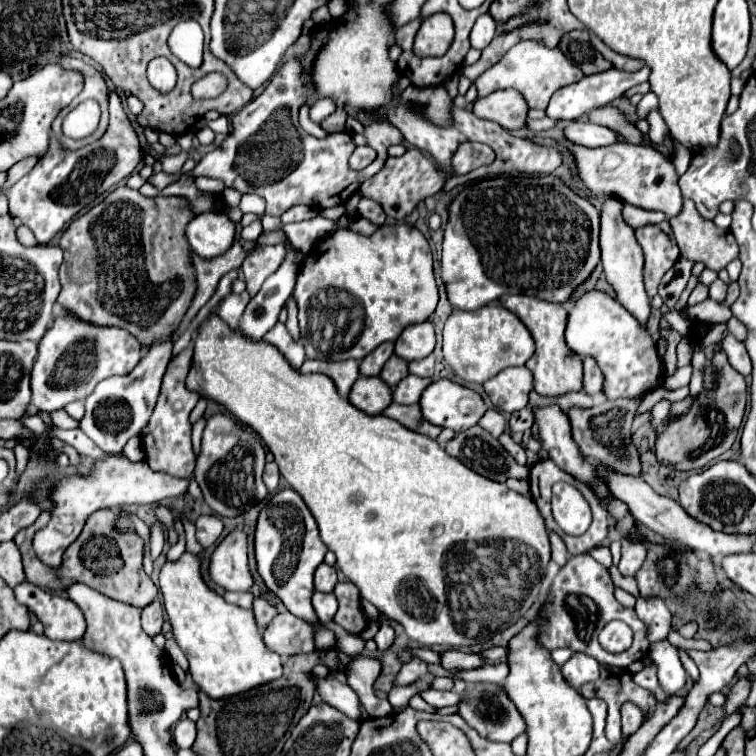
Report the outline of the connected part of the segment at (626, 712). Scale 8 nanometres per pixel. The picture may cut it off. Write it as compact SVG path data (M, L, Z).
M626 701L621 708L621 720L624 736L630 737L644 723L644 713L642 713L642 709L636 703Z

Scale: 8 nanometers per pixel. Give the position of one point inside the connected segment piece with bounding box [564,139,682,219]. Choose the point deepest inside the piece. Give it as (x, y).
(637, 174)

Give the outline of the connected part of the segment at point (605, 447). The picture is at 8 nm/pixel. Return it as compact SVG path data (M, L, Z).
M618 399L618 401L604 401L602 405L596 405L592 409L570 407L566 415L570 417L572 423L572 439L576 441L580 451L586 453L586 457L598 457L598 461L606 461L610 469L622 469L622 473L640 475L638 451L630 439L630 425L640 401L642 399L638 401Z

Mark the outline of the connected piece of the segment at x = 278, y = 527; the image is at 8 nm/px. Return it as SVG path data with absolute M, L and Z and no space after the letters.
M282 489L270 497L266 507L260 511L254 533L254 557L256 569L268 587L280 601L286 605L290 613L300 617L306 623L316 625L318 617L312 609L310 597L314 593L314 571L324 561L328 547L322 543L318 535L316 519L306 507L304 499L294 489Z

